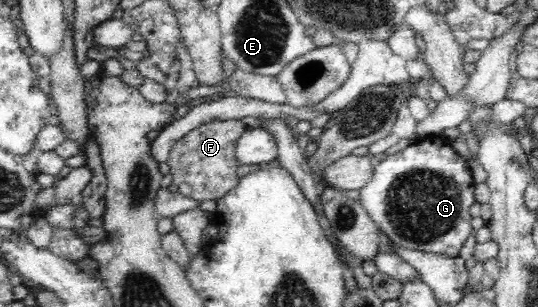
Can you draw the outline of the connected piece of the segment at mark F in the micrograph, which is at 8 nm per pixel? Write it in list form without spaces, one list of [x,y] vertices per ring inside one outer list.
[[[213,120],[207,124],[195,127],[178,140],[170,150],[167,164],[170,166],[172,182],[177,184],[178,192],[202,202],[203,200],[217,200],[226,196],[239,182],[236,170],[239,165],[235,158],[236,140],[239,140],[244,129],[249,128],[241,120]]]

